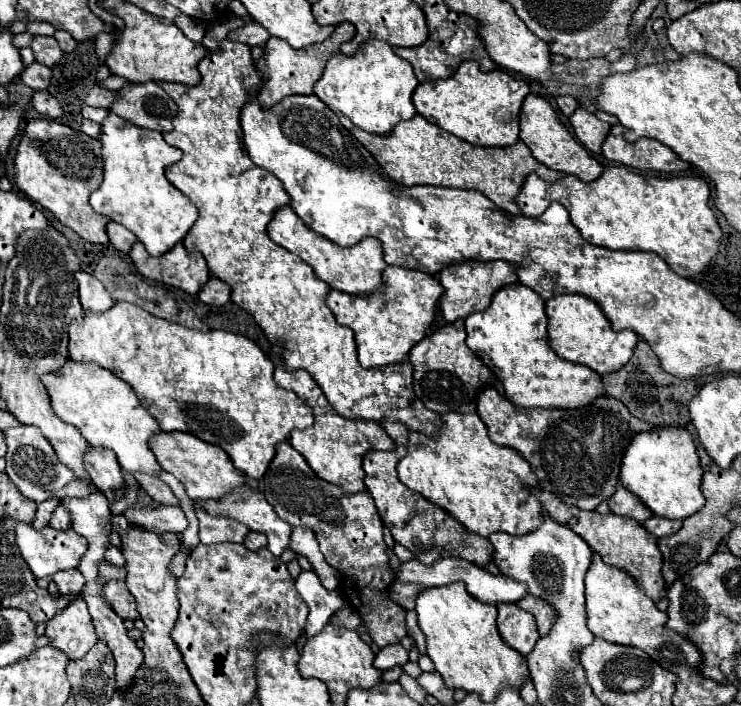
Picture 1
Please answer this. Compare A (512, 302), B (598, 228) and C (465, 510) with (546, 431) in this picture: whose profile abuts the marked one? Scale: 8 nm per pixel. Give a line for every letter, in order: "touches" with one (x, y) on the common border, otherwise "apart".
A: touches (550, 408)
B: apart
C: touches (509, 447)

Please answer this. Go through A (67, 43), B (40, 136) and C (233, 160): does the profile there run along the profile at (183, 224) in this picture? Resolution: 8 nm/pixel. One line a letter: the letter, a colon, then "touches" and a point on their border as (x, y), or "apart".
A: apart
B: touches (100, 184)
C: touches (178, 188)

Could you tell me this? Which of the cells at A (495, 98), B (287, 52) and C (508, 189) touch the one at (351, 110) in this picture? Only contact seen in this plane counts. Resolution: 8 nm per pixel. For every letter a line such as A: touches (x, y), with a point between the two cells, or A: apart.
A: touches (411, 99)
B: touches (323, 70)
C: touches (371, 132)

